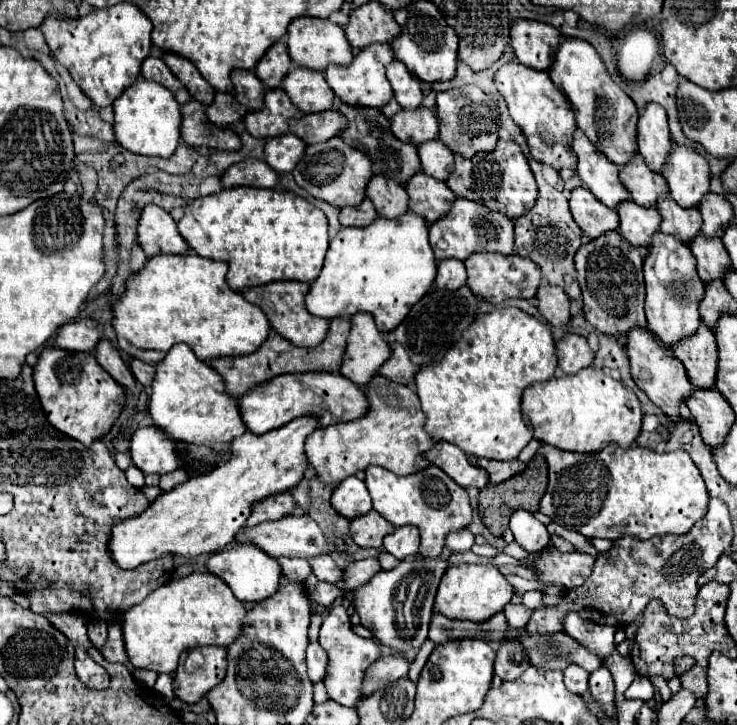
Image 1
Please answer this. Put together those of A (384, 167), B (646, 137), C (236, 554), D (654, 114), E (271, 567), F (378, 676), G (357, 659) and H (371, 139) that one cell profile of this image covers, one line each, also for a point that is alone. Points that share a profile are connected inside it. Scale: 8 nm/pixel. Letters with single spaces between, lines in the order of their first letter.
A H
B D
C E
F
G

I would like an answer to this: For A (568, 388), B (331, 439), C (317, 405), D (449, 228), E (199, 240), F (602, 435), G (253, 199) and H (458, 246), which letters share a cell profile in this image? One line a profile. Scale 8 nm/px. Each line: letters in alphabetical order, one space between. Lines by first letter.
A F
B
C
D H
E G

